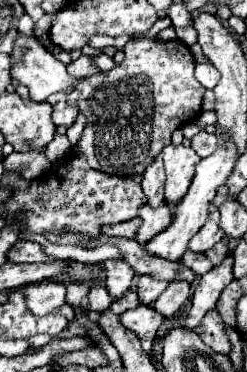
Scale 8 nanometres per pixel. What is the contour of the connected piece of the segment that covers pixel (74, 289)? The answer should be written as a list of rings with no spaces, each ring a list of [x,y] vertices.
[[[68,284],[66,288],[68,288],[68,296],[66,296],[68,304],[70,304],[70,306],[72,306],[74,310],[80,310],[82,314],[86,314],[88,310],[84,310],[80,302],[82,302],[82,298],[86,298],[86,294],[88,294],[90,286],[80,286],[80,284]]]

